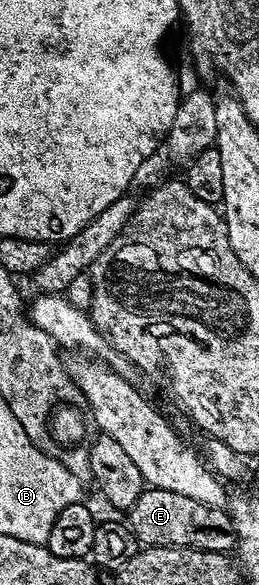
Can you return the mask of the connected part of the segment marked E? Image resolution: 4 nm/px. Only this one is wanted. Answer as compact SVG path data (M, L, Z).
M146 486L139 499L129 507L127 526L138 544L146 547L185 546L229 553L237 545L228 510L211 508L199 501L191 501L191 497L183 497L183 493L171 493L158 487Z

